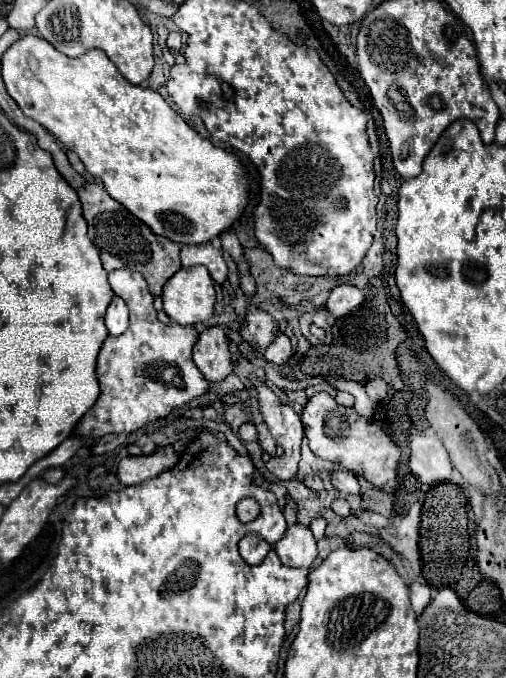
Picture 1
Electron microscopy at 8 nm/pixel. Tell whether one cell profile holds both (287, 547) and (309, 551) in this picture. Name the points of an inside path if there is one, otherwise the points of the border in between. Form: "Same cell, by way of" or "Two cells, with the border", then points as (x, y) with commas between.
Same cell, by way of (301, 556)

